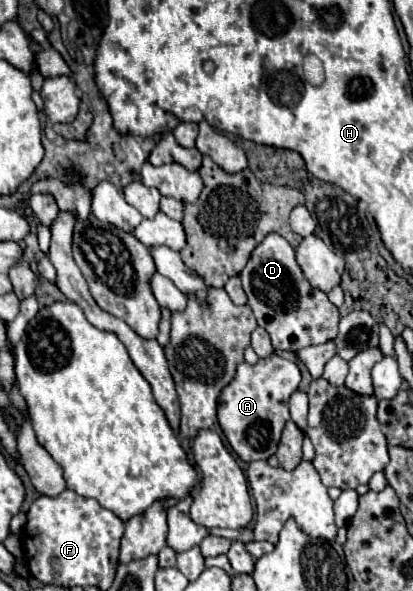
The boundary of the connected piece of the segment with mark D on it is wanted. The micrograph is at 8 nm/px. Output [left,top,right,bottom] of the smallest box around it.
[240,234,338,350]

